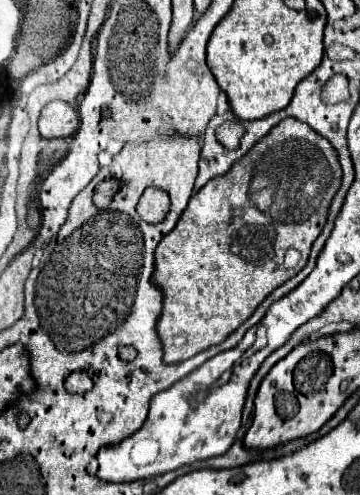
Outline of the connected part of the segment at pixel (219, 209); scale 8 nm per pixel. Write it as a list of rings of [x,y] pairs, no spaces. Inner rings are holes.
[[[290,117],[290,119],[280,121],[276,127],[272,127],[270,133],[264,139],[260,139],[240,161],[236,161],[230,167],[228,173],[210,179],[196,195],[190,197],[190,203],[184,209],[184,213],[182,213],[180,221],[176,223],[176,227],[156,247],[154,283],[158,287],[162,287],[162,293],[164,293],[164,311],[162,311],[160,319],[158,319],[158,335],[160,335],[160,341],[164,345],[164,361],[166,363],[178,363],[178,361],[190,359],[192,355],[208,349],[210,345],[216,345],[216,343],[224,341],[232,331],[236,331],[254,313],[254,309],[258,307],[258,303],[262,303],[264,297],[268,297],[276,287],[280,287],[284,281],[288,281],[290,277],[294,277],[306,265],[308,255],[310,255],[310,247],[316,241],[316,237],[322,233],[322,227],[324,227],[326,215],[328,215],[328,207],[332,203],[332,197],[340,189],[340,181],[342,181],[342,169],[340,169],[340,163],[338,163],[338,153],[330,145],[330,141],[326,137],[322,137],[322,135],[316,135],[316,131],[310,125],[306,125],[306,123]],[[290,247],[298,249],[302,253],[302,259],[296,265],[296,269],[286,271],[284,269],[284,253]]]

